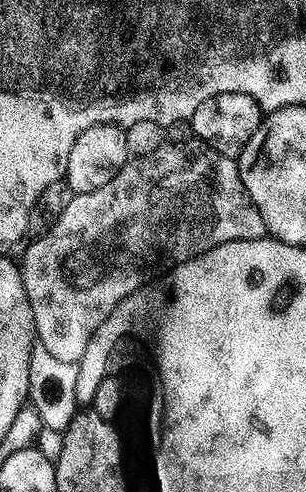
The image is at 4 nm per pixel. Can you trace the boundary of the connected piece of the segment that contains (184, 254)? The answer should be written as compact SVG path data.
M189 140L190 142L178 142L175 146L158 146L151 154L146 154L143 158L131 157L119 170L100 188L92 192L75 194L67 201L65 208L58 213L57 218L50 223L48 229L41 236L35 237L34 242L22 254L20 269L22 271L22 284L24 292L28 298L28 304L32 310L32 320L34 321L34 333L39 347L47 350L57 360L79 363L84 348L88 345L91 335L101 324L116 304L120 300L129 298L139 293L145 282L153 280L157 274L165 275L174 269L181 262L192 260L220 244L228 244L232 240L256 240L267 237L268 231L256 204L248 196L248 192L240 178L237 161L229 154L221 154L218 150L206 145L201 140Z

